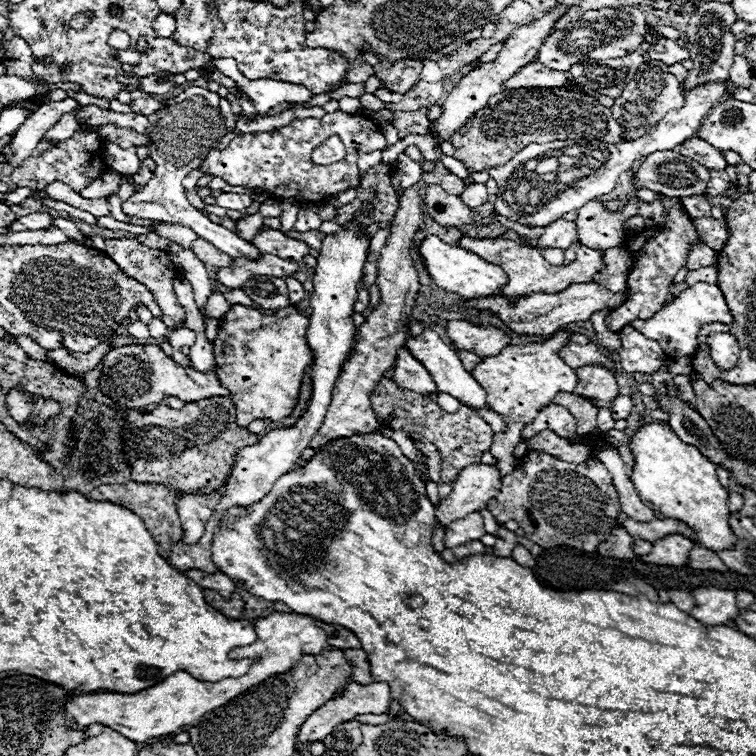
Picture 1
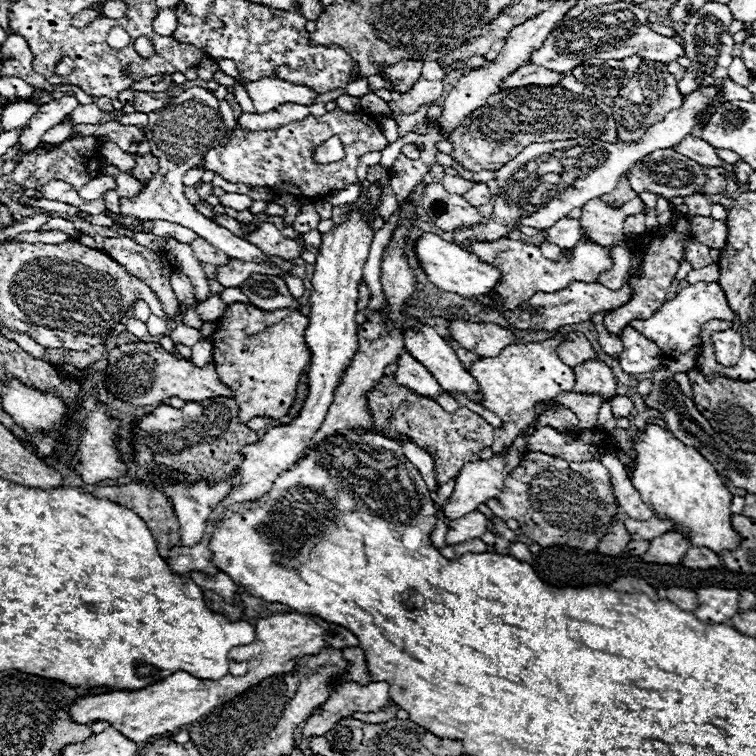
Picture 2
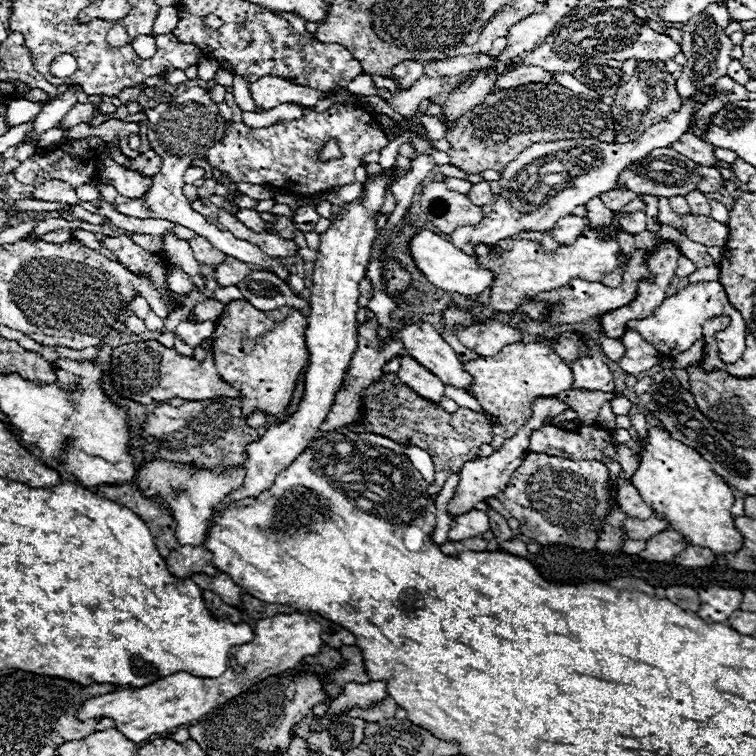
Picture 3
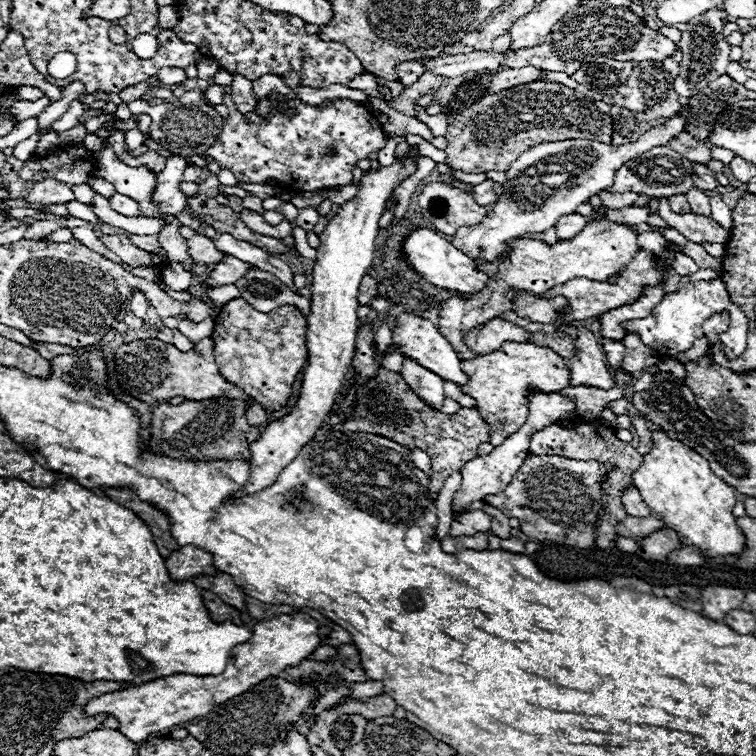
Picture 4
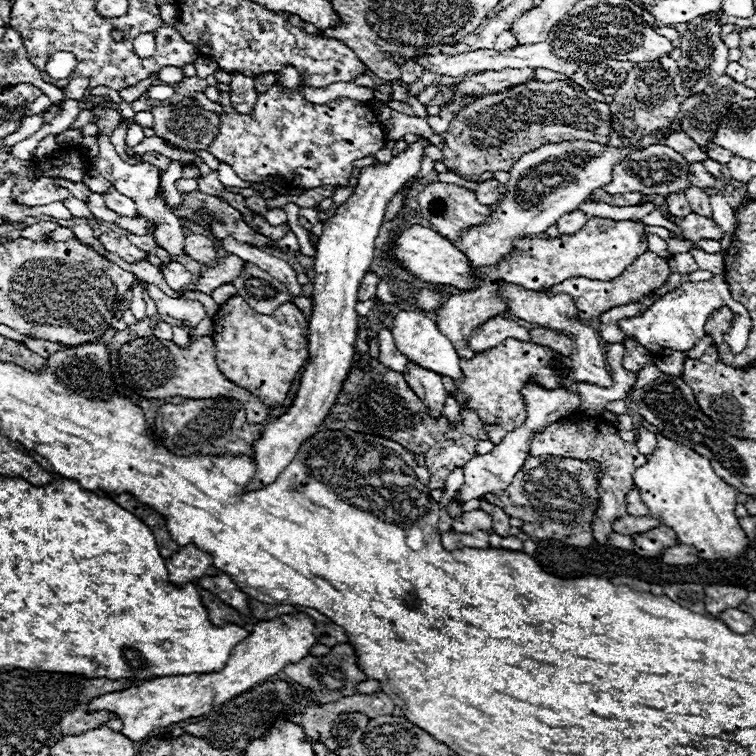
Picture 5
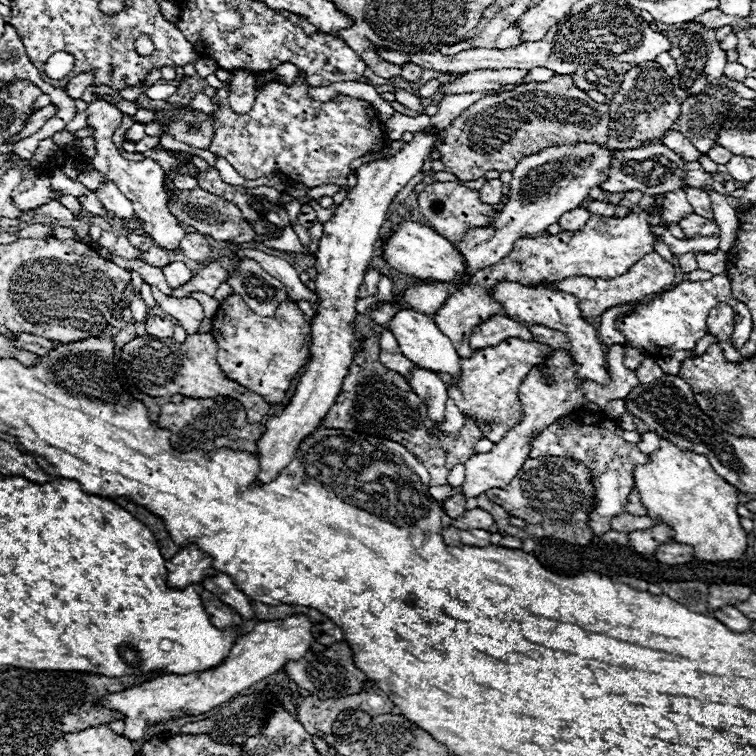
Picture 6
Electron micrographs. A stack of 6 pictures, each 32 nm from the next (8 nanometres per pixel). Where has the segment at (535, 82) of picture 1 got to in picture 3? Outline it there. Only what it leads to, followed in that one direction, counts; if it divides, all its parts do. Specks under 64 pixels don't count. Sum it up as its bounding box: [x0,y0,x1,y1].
[496,66,552,90]

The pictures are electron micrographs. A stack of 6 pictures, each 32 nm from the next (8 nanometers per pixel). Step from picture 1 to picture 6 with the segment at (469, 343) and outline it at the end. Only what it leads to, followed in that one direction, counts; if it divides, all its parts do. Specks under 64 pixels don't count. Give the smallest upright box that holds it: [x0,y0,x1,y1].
[470,316,532,350]

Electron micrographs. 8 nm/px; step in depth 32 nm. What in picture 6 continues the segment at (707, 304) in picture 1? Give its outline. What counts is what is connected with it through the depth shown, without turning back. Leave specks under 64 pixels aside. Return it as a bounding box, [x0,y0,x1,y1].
[616,274,752,358]

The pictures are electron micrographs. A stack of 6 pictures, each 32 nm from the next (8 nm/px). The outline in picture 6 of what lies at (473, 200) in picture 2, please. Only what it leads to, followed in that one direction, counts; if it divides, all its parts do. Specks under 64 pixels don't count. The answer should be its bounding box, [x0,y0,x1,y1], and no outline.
[480,178,504,204]

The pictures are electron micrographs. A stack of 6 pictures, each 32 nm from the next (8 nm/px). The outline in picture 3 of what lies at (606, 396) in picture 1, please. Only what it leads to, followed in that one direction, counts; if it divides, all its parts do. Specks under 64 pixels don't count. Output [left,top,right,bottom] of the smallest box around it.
[570,334,616,392]

